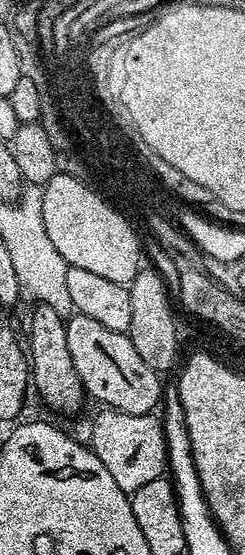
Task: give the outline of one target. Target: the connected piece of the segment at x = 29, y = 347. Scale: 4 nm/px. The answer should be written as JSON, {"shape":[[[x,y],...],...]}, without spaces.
{"shape":[[[39,304],[31,314],[31,327],[27,334],[31,343],[26,343],[25,353],[29,359],[29,382],[39,393],[39,398],[51,410],[59,414],[75,414],[83,406],[85,391],[81,376],[73,365],[73,355],[69,353],[69,340],[65,340],[67,323],[64,315],[53,312],[53,308]]]}

